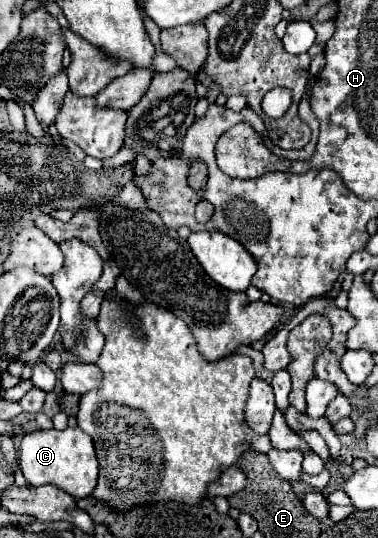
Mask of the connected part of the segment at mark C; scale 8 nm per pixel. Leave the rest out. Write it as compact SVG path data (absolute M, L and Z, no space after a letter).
M68 427L64 431L50 429L50 431L28 431L20 443L20 469L30 485L46 485L52 483L58 489L64 489L74 499L88 497L98 479L98 459L94 451L94 443L88 433L80 427Z

